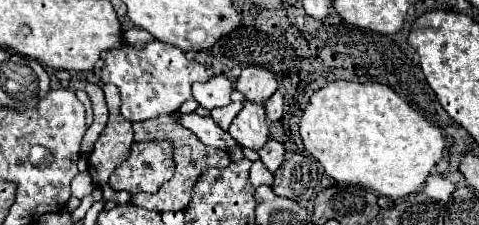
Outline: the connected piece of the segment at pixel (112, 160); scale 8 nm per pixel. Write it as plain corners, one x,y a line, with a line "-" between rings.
103,85
107,105
109,105
109,121
99,139
95,141
95,149
89,155
89,173
93,177
93,183
97,187
103,187
109,179
109,175
119,167
121,161
127,159
131,143
133,143
133,129
127,119
123,119
119,107
119,91
113,85

